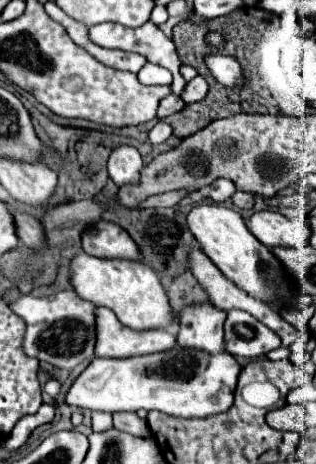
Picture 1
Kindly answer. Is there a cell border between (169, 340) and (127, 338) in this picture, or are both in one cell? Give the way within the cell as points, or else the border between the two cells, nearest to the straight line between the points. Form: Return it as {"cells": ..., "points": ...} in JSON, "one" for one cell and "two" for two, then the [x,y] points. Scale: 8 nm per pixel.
{"cells":"one","points":[[138,339]]}

